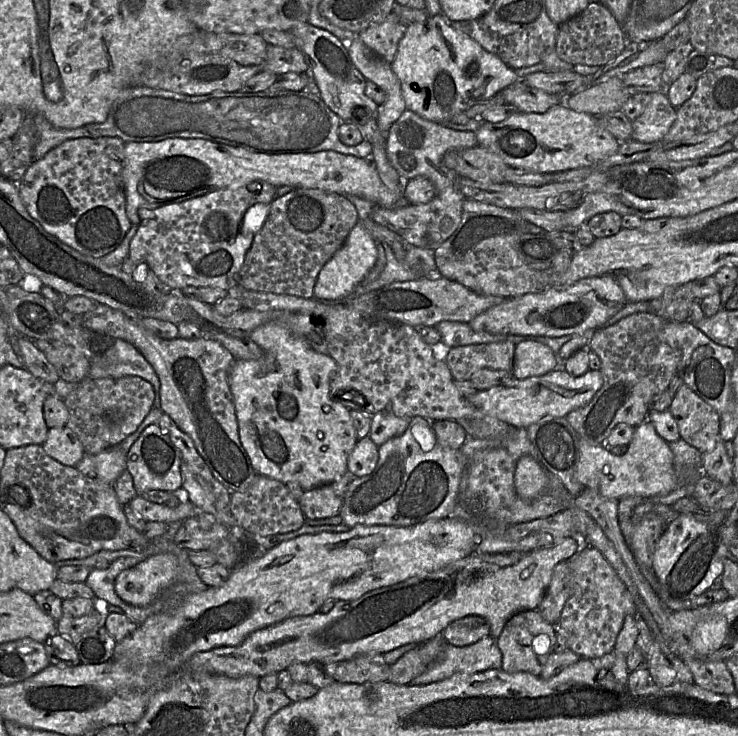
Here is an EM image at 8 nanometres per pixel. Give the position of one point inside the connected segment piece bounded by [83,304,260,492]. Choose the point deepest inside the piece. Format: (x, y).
(194, 373)

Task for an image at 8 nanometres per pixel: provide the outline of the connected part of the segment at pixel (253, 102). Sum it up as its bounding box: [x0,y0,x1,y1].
[34,87,373,161]

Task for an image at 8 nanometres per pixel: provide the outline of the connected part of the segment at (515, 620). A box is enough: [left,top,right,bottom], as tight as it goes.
[496,610,556,675]

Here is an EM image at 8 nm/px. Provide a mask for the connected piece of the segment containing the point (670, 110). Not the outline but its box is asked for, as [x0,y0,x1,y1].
[632,90,676,143]

